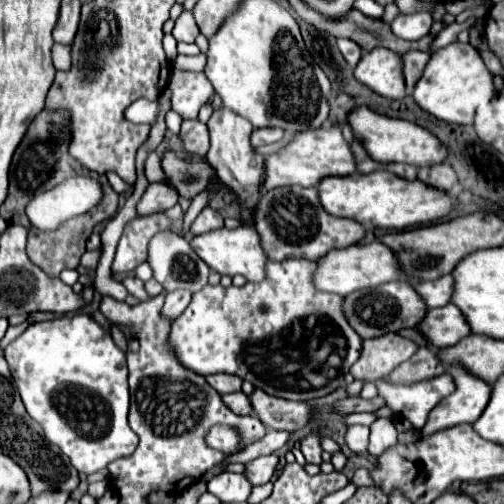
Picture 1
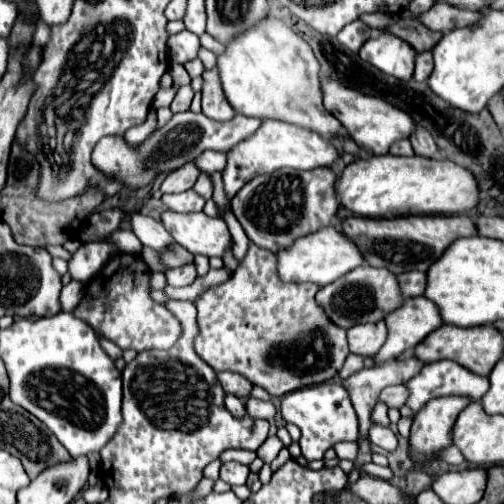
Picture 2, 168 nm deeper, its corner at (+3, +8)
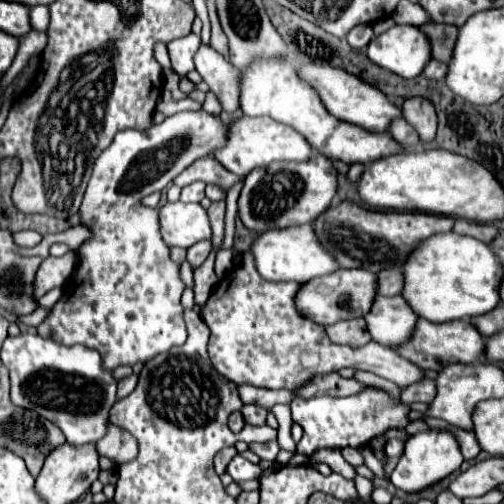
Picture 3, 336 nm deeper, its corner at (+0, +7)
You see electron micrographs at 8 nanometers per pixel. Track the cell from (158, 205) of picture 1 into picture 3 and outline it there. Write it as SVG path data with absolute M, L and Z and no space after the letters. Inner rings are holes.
M205 157L201 161L195 161L193 165L189 165L181 175L177 175L177 179L173 183L177 187L185 187L195 181L219 185L225 193L229 193L229 189L239 183L239 177L229 173L225 167L221 167L221 163L215 157Z

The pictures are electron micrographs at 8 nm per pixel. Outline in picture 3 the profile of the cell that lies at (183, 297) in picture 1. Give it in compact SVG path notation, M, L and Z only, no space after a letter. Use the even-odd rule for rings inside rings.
M201 241L193 247L189 247L187 249L187 263L191 265L191 269L199 269L205 263L209 251L211 251L211 241Z

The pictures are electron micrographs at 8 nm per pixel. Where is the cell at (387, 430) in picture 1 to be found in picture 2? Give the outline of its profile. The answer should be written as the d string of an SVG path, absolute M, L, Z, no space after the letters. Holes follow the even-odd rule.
M374 426L372 428L370 442L376 444L376 446L380 446L380 448L384 448L384 450L388 450L388 452L392 452L396 448L396 444L398 444L394 432L390 428L384 428L384 426Z

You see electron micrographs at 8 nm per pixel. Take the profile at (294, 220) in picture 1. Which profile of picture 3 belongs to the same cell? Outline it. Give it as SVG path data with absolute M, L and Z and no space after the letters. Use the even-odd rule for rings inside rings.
M323 155L311 157L305 163L273 163L265 169L253 169L245 177L239 195L239 219L243 225L261 235L269 229L287 229L305 223L313 223L325 209L331 207L337 195L337 171Z

